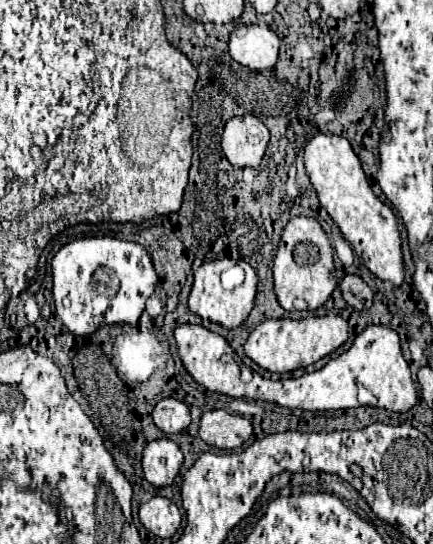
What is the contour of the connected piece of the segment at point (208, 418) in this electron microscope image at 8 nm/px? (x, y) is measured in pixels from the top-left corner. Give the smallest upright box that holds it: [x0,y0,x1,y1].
[200,409,252,449]

